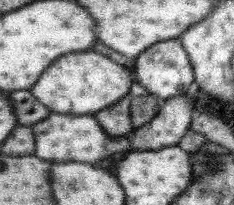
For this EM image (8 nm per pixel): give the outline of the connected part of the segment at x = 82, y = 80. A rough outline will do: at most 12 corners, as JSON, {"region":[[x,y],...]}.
{"region":[[100,52],[56,58],[32,94],[46,108],[95,116],[133,78]]}

